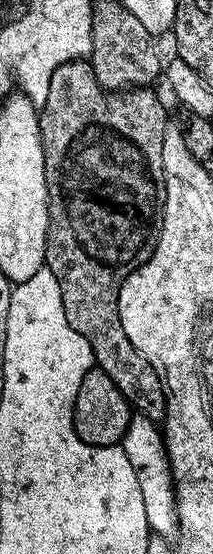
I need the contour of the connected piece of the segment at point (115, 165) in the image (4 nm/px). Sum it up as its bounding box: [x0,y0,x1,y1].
[39,60,169,423]

